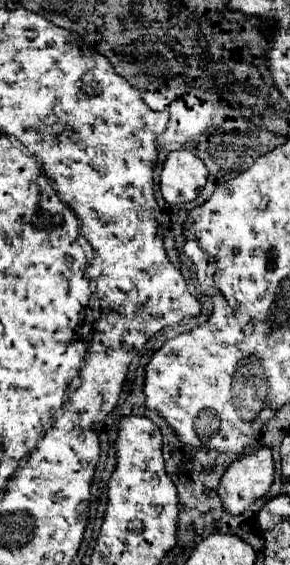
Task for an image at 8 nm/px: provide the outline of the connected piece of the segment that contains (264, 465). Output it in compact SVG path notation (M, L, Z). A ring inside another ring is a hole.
M268 447L254 449L240 455L230 463L220 479L218 495L224 501L224 509L232 515L240 515L256 499L264 497L274 481L274 461Z

